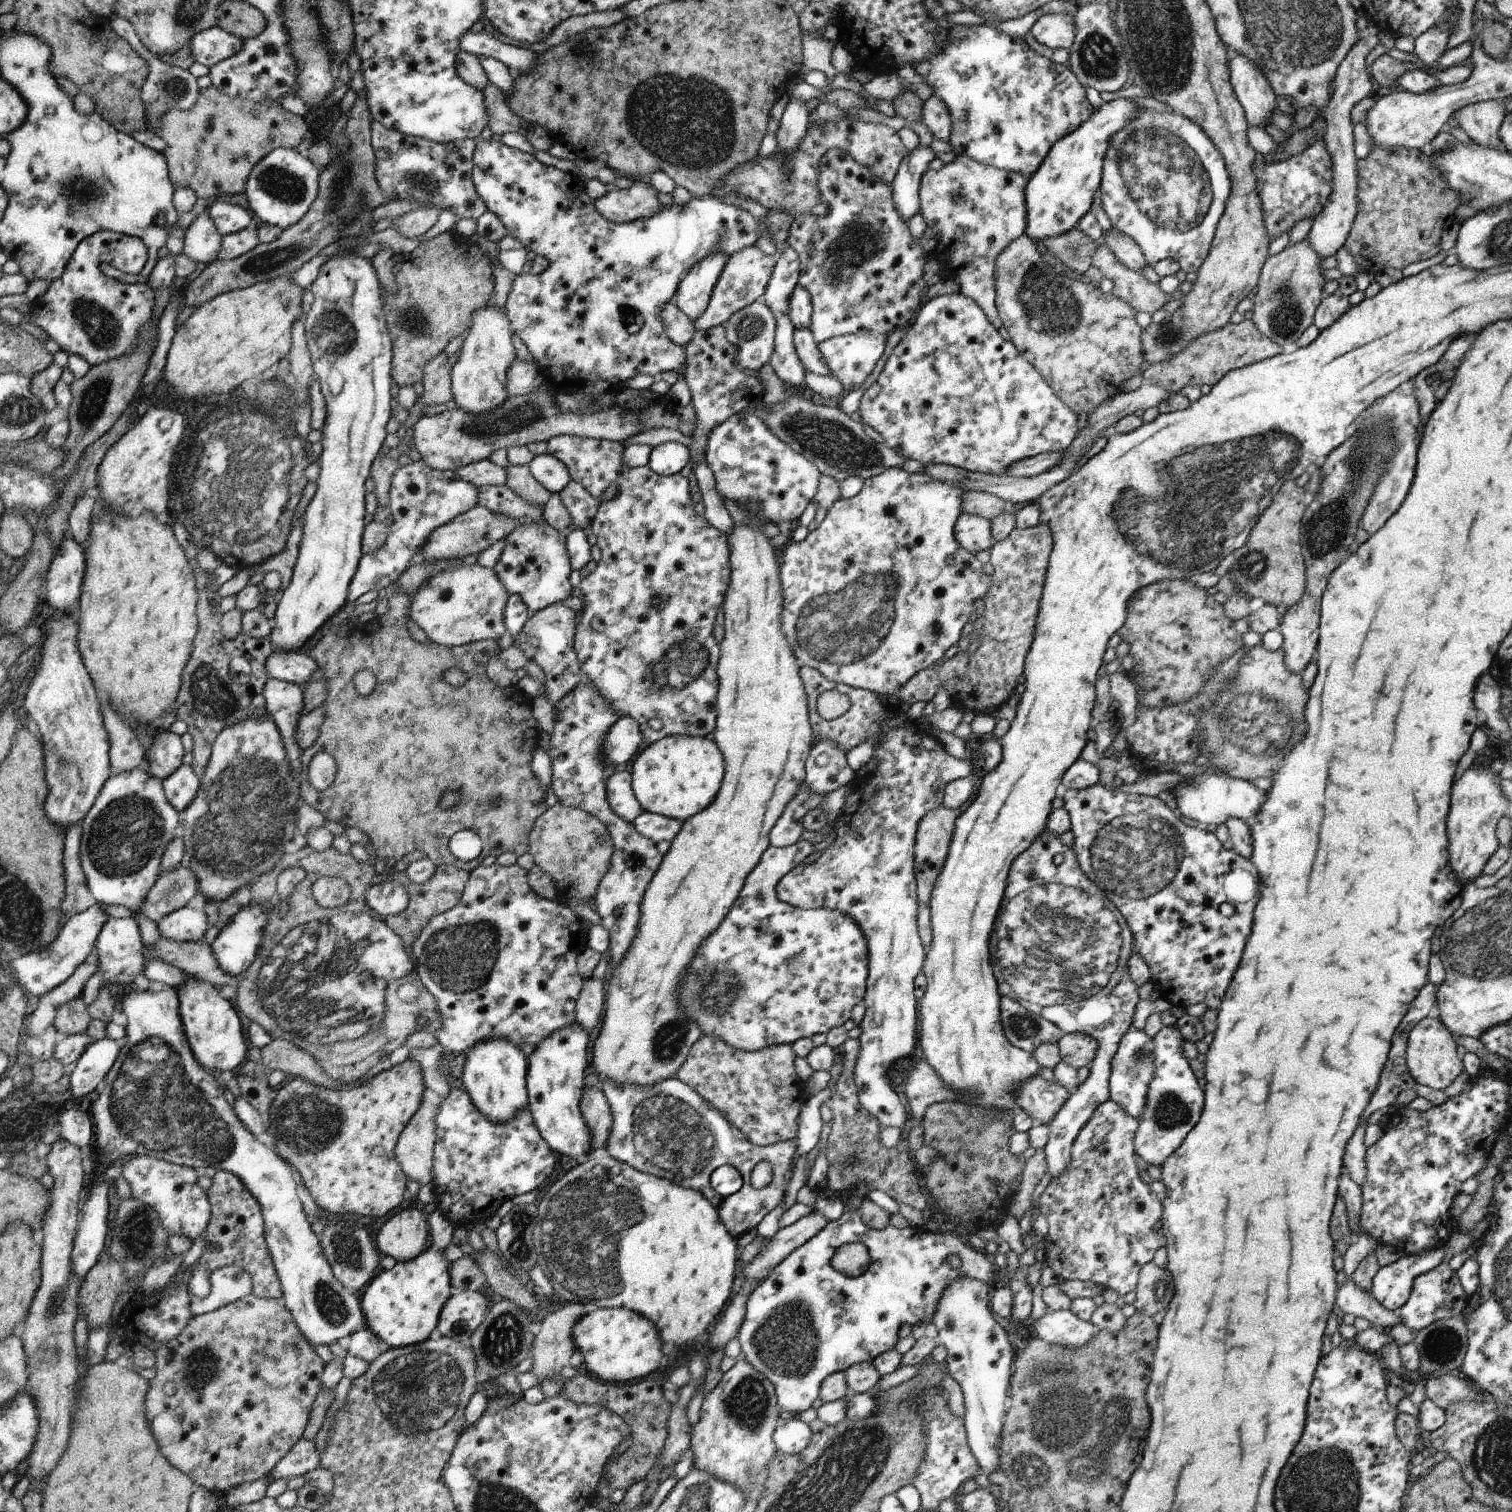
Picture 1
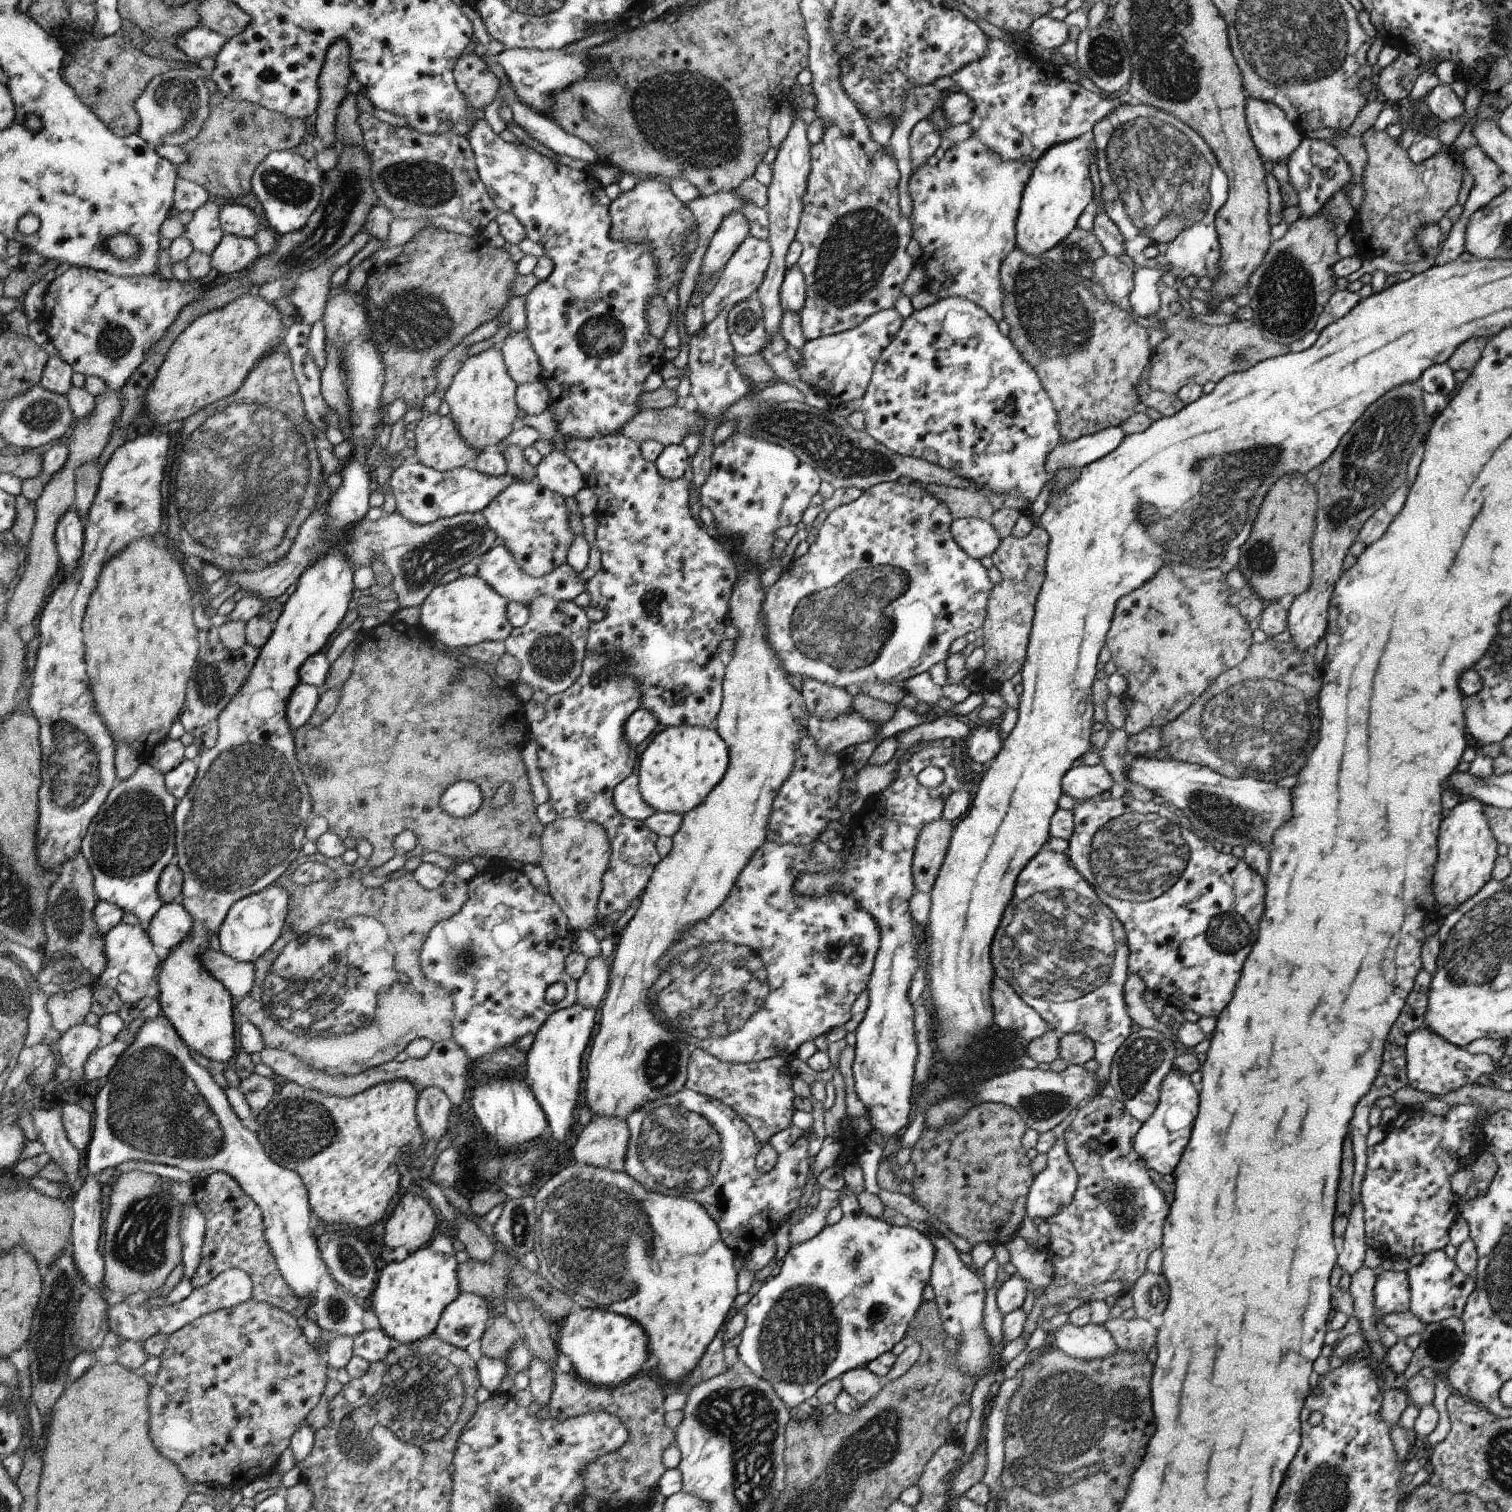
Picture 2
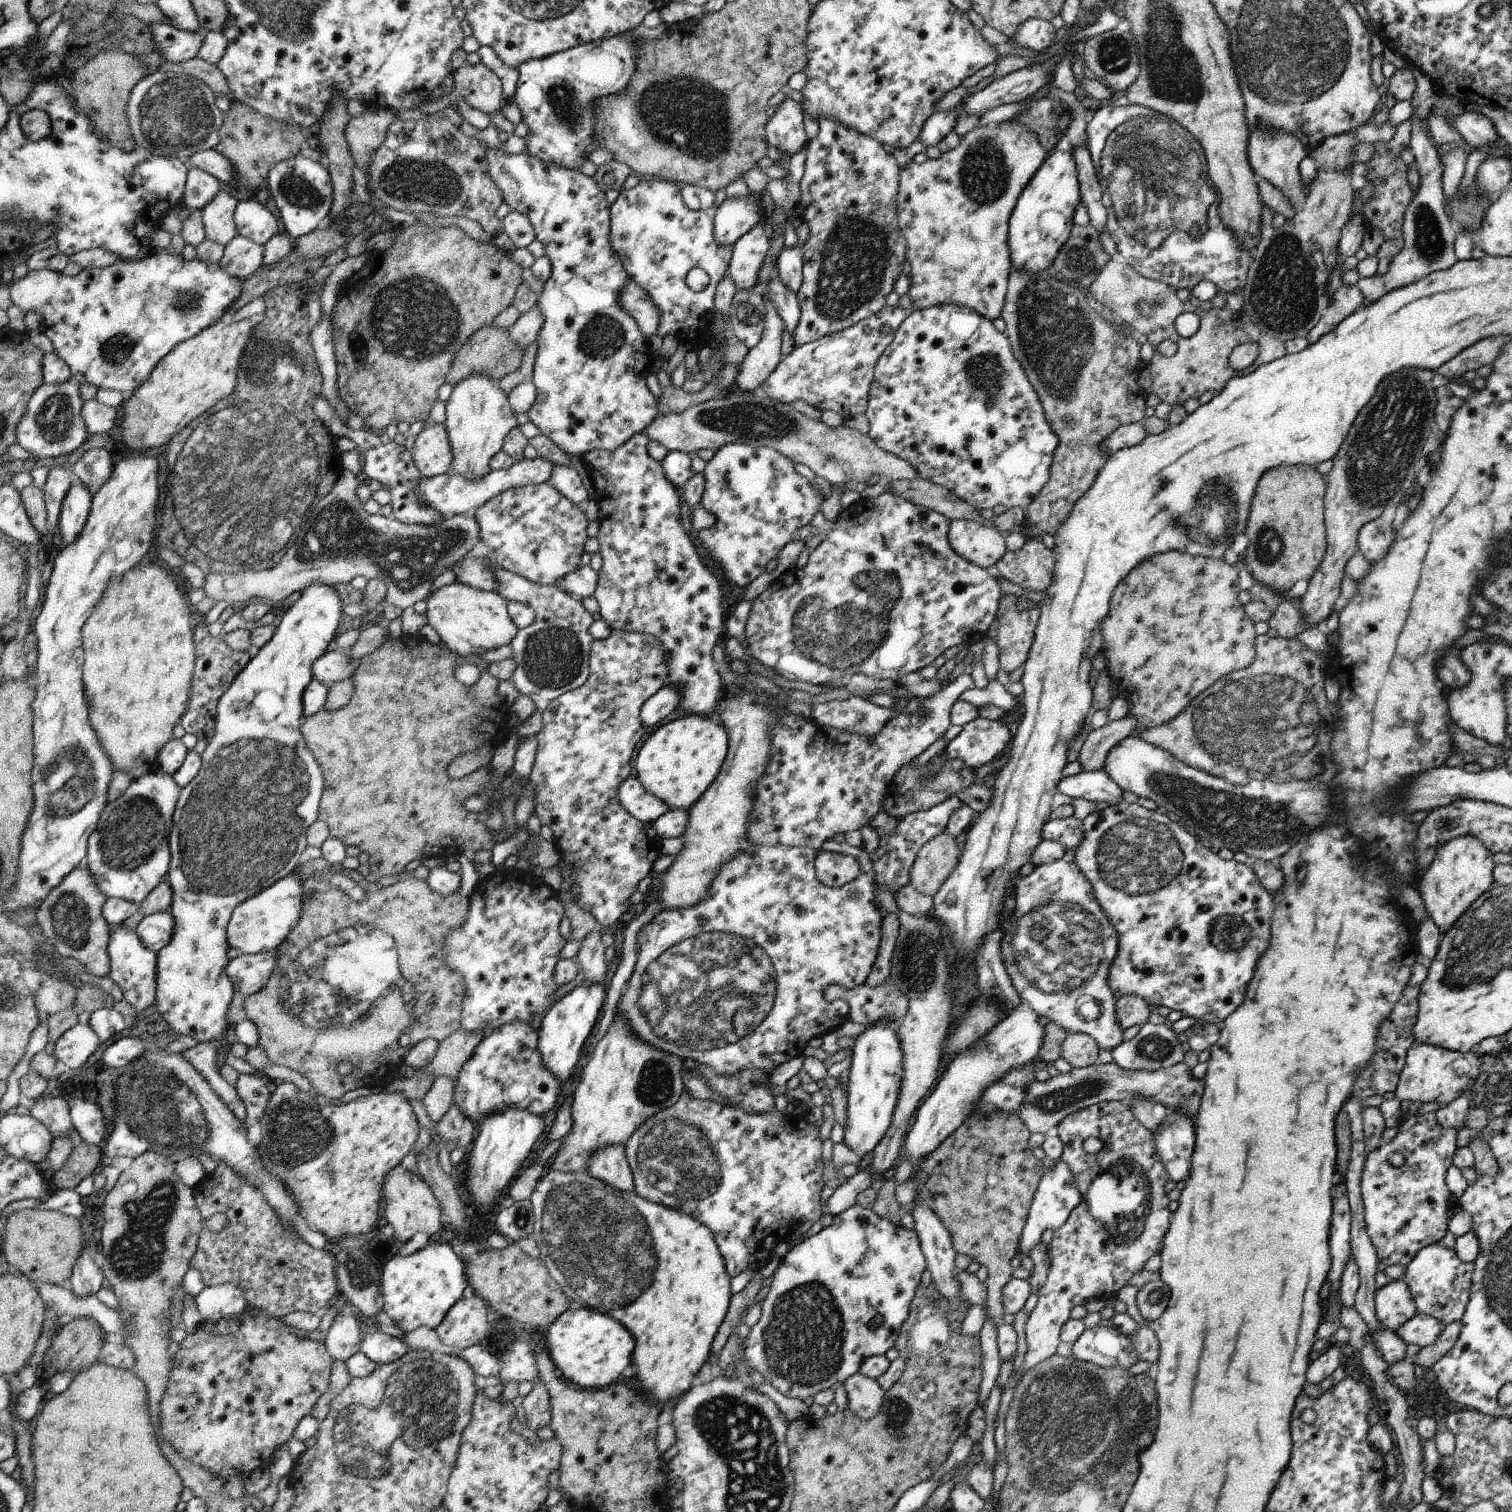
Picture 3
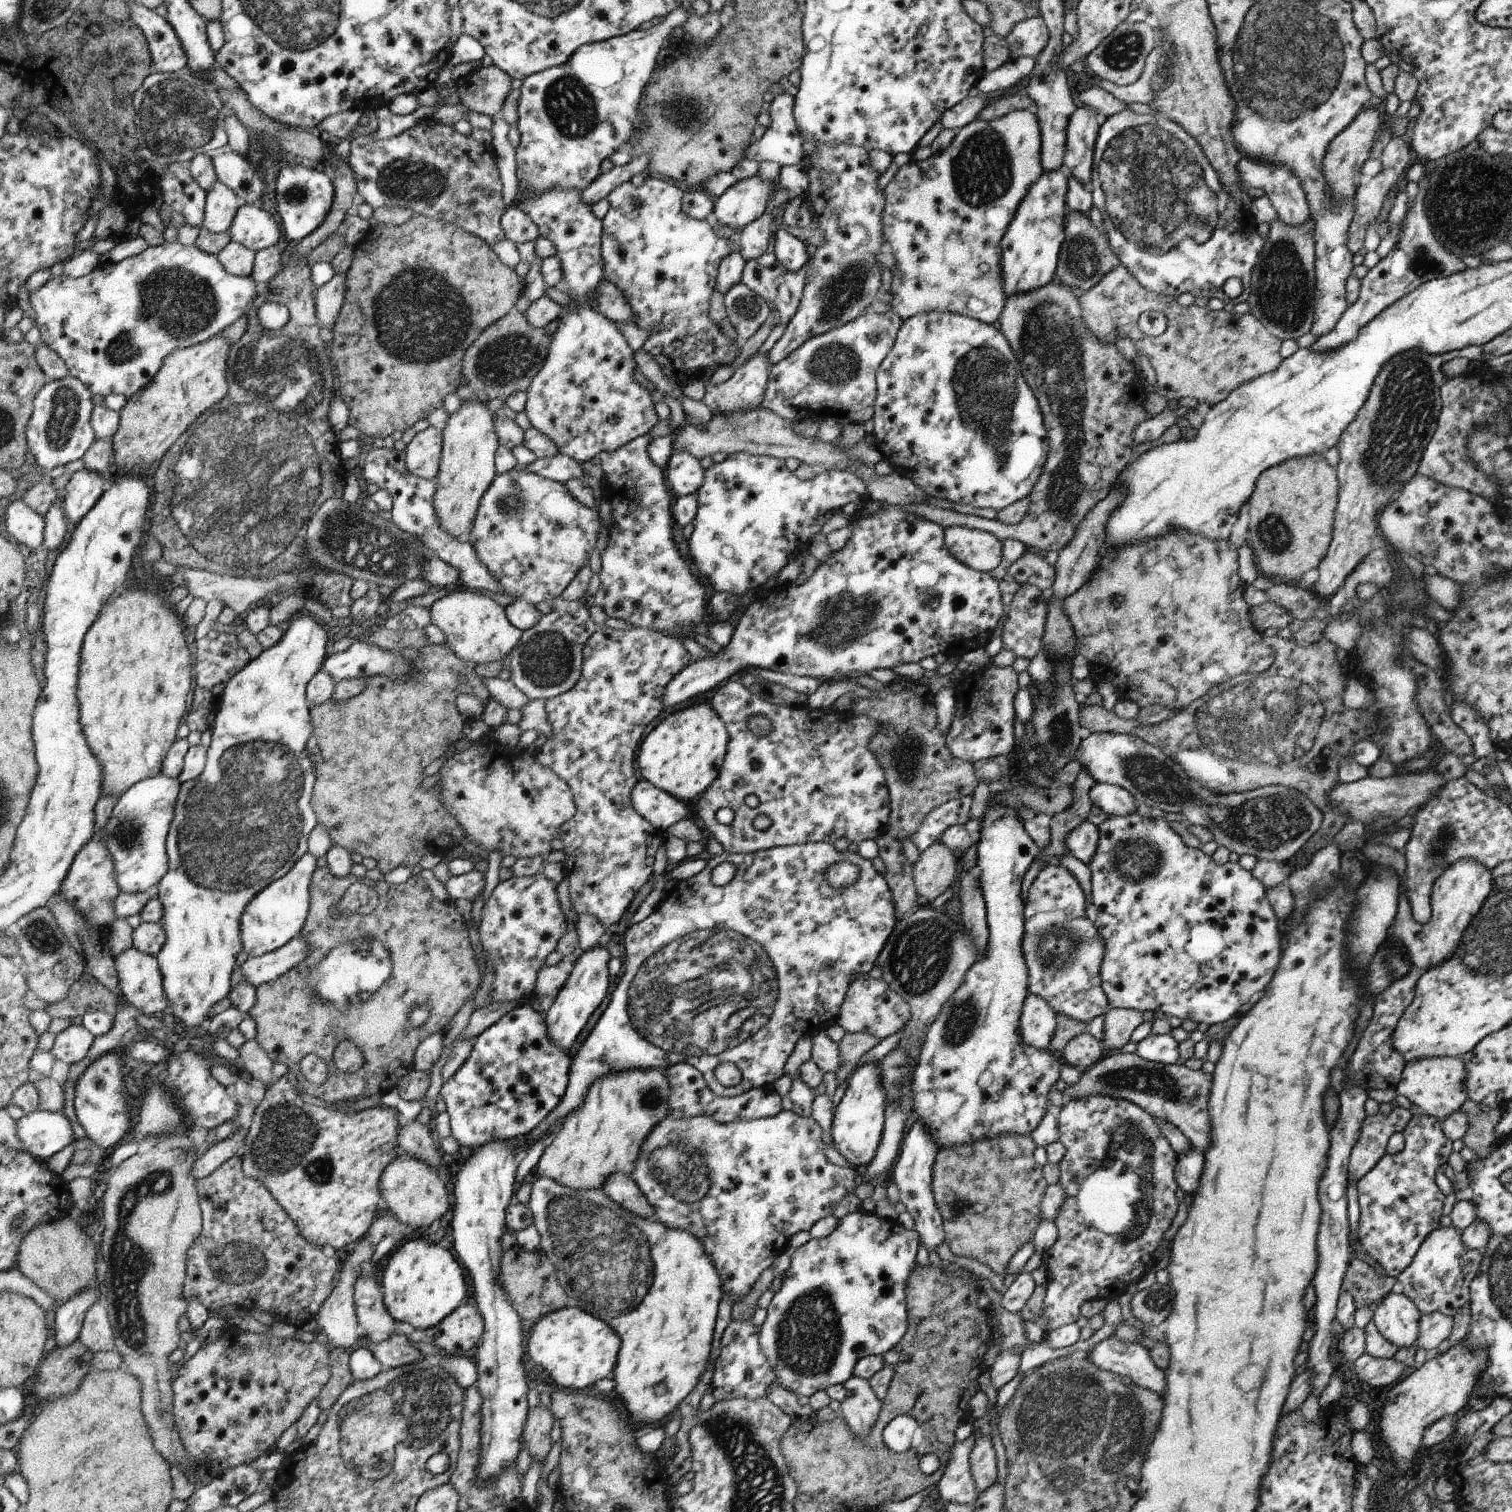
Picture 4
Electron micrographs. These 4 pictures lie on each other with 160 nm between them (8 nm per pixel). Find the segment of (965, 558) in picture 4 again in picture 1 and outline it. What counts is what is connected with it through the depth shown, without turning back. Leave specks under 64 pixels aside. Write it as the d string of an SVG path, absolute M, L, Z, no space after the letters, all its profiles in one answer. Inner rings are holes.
M962 513L957 518L954 534L959 545L973 555L982 550L990 550L995 543L991 522L984 517L970 513Z

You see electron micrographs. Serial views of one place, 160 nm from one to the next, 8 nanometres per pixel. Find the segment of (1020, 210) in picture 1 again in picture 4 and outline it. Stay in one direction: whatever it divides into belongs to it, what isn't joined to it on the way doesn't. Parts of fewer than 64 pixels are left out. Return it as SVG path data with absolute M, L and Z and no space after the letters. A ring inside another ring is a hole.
M1033 110L1013 111L1006 114L1006 116L1002 116L1002 118L990 120L990 122L975 119L956 134L956 137L944 152L934 154L924 161L912 160L911 163L900 167L894 179L885 188L886 206L884 221L882 222L885 227L884 235L886 236L888 249L896 258L896 268L892 271L894 278L892 278L892 286L890 286L889 291L893 296L893 300L890 302L892 311L900 315L903 320L917 317L918 314L923 314L927 311L954 312L990 325L999 320L1007 300L1006 292L1004 292L1004 282L1002 281L1002 250L1000 242L1007 232L1022 198L1028 194L1030 186L1042 176L1042 172L1044 170L1041 158L1041 132L1038 118L1036 118L1036 113Z

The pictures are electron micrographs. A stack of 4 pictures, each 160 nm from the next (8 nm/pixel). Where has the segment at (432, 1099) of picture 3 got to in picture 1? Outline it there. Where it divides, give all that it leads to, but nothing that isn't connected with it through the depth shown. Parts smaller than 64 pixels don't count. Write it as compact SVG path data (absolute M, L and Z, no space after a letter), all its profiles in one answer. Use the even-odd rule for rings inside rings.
M422 1102L420 1109L414 1113L412 1120L406 1125L398 1141L397 1159L401 1162L402 1170L409 1175L410 1180L415 1180L420 1184L426 1184L433 1180L433 1152L437 1139L437 1122L435 1116L438 1114L438 1106Z

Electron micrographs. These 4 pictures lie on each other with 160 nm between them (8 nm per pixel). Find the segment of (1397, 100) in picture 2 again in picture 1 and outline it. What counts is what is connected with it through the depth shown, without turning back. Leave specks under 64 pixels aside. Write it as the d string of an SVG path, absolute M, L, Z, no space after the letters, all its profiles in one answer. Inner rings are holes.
M1384 53L1372 64L1370 73L1378 92L1384 93L1399 88L1399 78L1404 75L1406 71L1422 69L1423 67L1420 63L1399 61Z

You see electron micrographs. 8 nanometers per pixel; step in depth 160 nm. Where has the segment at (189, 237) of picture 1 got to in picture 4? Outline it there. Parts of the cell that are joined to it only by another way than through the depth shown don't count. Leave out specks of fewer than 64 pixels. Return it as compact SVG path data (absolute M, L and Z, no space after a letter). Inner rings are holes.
M217 181L206 192L205 202L203 228L212 234L230 232L239 210L236 192Z

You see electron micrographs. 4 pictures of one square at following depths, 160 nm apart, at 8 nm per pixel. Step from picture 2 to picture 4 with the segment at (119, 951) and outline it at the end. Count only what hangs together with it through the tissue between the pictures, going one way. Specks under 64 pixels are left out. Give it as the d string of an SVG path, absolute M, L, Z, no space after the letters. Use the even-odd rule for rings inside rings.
M134 947L115 958L121 994L148 1016L167 1016L170 1001L164 992L157 958Z

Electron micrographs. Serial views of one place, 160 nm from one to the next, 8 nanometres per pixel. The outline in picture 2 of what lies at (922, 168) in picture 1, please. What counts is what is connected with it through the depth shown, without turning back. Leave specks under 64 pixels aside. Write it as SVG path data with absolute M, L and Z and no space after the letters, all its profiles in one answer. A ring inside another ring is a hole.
M922 119L917 122L909 136L912 173L940 148L941 134L930 121Z

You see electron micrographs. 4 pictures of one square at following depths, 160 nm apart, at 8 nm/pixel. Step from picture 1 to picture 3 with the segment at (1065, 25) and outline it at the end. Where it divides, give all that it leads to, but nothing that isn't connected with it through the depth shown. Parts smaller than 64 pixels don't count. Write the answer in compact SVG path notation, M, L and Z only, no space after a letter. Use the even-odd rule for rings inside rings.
M1040 17L1029 18L1021 22L1012 36L1012 41L1020 47L1030 48L1030 50L1036 50L1040 53L1052 45L1056 32L1056 28L1050 21Z

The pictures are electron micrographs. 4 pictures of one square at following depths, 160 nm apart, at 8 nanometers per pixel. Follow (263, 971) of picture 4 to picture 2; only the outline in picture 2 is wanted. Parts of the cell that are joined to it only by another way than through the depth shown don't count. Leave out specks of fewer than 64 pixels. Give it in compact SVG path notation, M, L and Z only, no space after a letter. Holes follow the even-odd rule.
M211 948L202 954L201 959L214 978L225 983L234 998L244 998L252 990L256 978L254 962L234 960Z

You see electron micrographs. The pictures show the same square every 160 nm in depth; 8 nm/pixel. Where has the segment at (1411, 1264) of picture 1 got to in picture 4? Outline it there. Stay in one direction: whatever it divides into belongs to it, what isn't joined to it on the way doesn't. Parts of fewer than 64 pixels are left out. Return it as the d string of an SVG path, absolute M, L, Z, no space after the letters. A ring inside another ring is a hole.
M1390 1292L1373 1309L1371 1321L1378 1332L1391 1344L1400 1348L1416 1348L1416 1365L1422 1366L1429 1357L1426 1350L1416 1346L1418 1326L1422 1314L1404 1294Z

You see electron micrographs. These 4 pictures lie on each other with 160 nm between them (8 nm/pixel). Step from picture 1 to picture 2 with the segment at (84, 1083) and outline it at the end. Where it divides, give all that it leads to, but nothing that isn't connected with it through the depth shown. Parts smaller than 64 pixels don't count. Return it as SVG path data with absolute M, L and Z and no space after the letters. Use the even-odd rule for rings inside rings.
M122 1039L111 1040L106 1046L97 1049L97 1052L86 1061L85 1070L80 1073L80 1076L87 1081L107 1076L129 1045L127 1041L122 1041Z

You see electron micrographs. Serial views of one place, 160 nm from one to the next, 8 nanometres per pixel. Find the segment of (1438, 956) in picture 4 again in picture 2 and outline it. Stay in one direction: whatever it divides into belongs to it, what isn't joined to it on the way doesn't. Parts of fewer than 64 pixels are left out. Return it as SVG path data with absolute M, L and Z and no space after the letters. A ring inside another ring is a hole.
M1461 797L1459 803L1450 811L1446 811L1446 815L1439 826L1437 857L1434 863L1434 874L1432 881L1433 893L1436 904L1442 904L1440 916L1446 918L1458 905L1465 903L1472 898L1491 878L1491 872L1495 865L1496 857L1499 856L1494 835L1489 827L1483 810L1485 806L1478 799L1472 797Z

